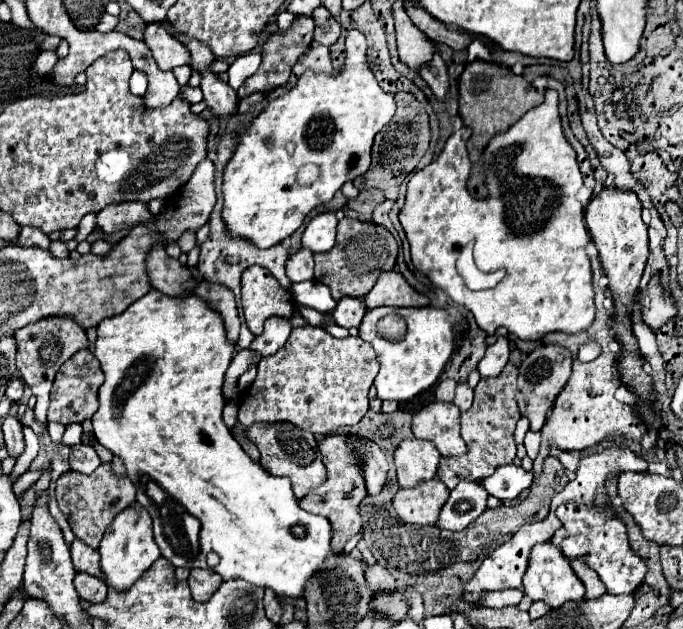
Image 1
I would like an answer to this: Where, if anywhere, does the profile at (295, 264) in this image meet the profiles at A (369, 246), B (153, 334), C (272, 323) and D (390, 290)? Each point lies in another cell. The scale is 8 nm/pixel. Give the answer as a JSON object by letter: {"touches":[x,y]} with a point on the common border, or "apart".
{"A":{"touches":[314,265]},"B":"apart","C":"apart","D":"apart"}

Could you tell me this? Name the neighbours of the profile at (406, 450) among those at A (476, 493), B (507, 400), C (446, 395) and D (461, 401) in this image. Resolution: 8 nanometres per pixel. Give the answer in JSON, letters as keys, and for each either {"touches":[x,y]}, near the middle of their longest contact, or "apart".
{"A":"apart","B":{"touches":[437,467]},"C":"apart","D":"apart"}

